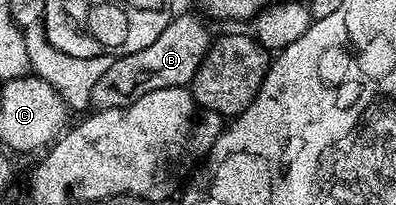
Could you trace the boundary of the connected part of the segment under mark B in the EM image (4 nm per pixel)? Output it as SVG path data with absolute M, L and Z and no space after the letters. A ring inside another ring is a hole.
M174 16L170 20L169 26L163 31L163 35L159 35L159 39L155 39L155 43L151 43L151 47L143 47L143 51L126 53L113 60L111 68L99 78L99 83L95 83L95 89L91 91L92 108L94 110L126 109L128 105L135 103L135 99L139 99L156 89L175 89L188 86L212 42L212 35L209 35L208 29L195 16Z

